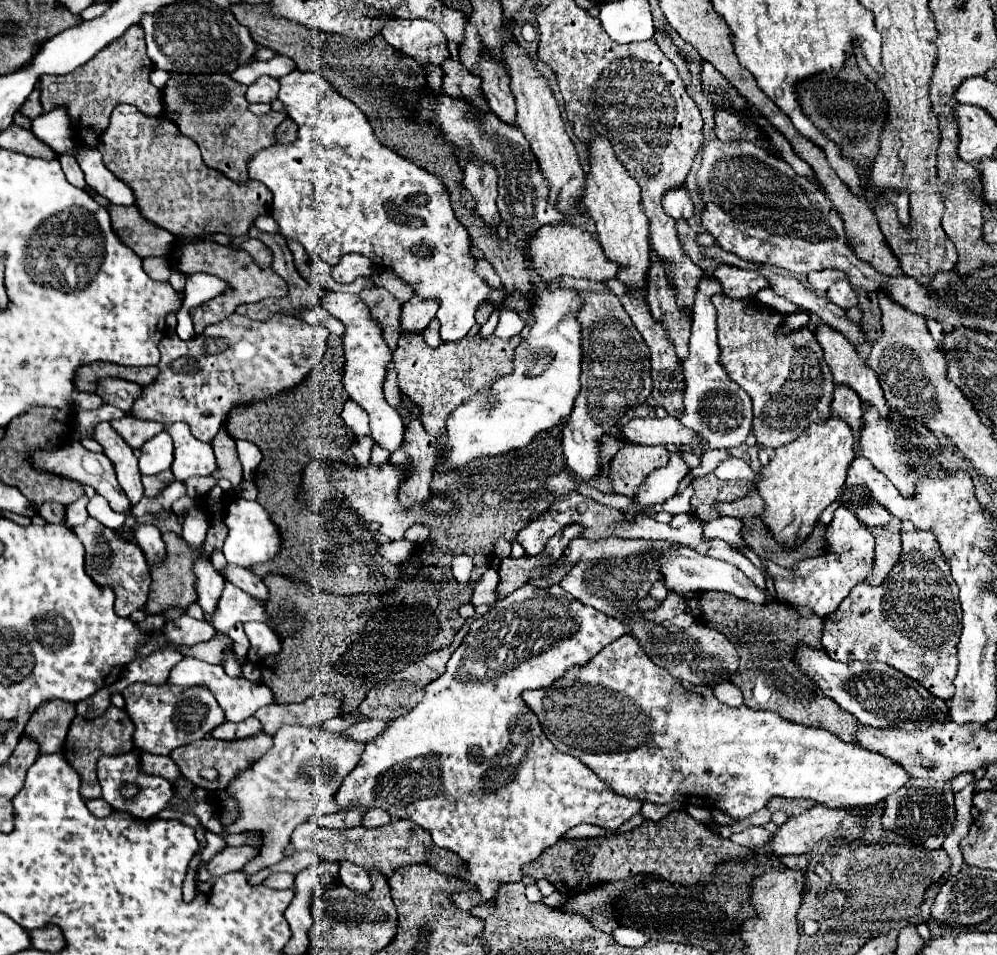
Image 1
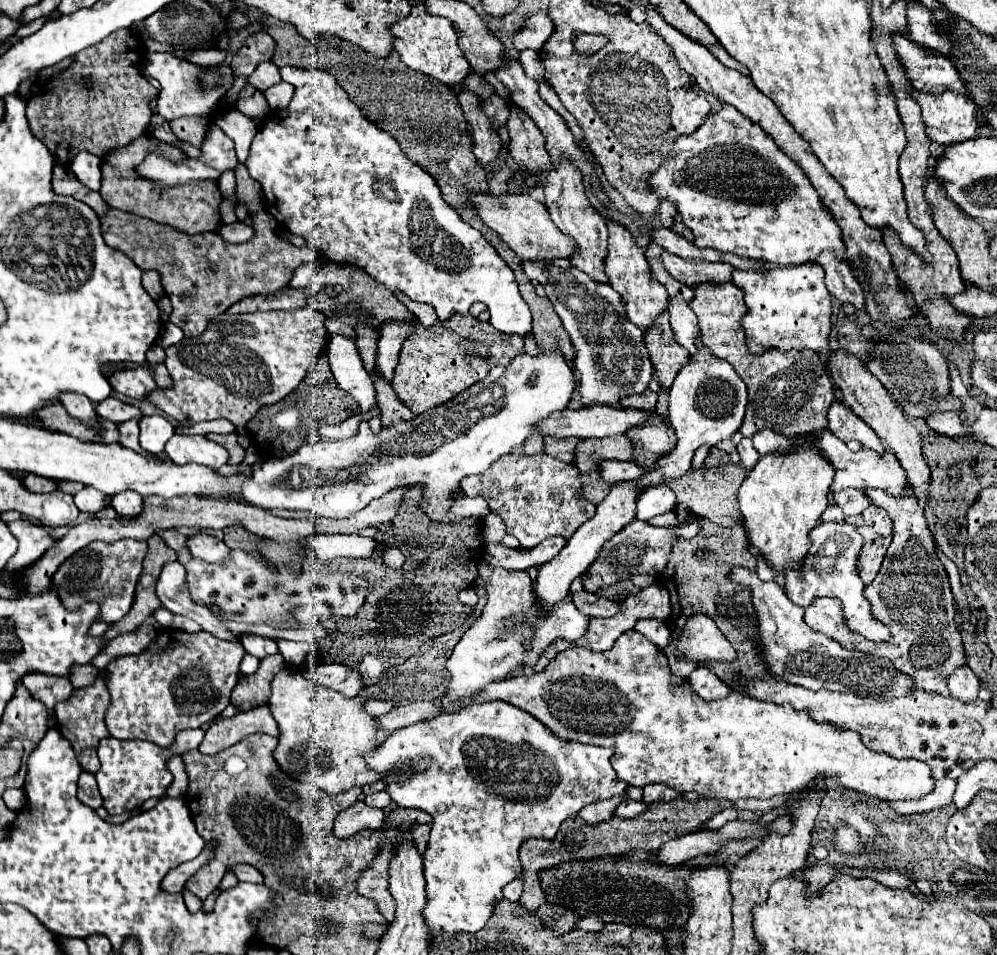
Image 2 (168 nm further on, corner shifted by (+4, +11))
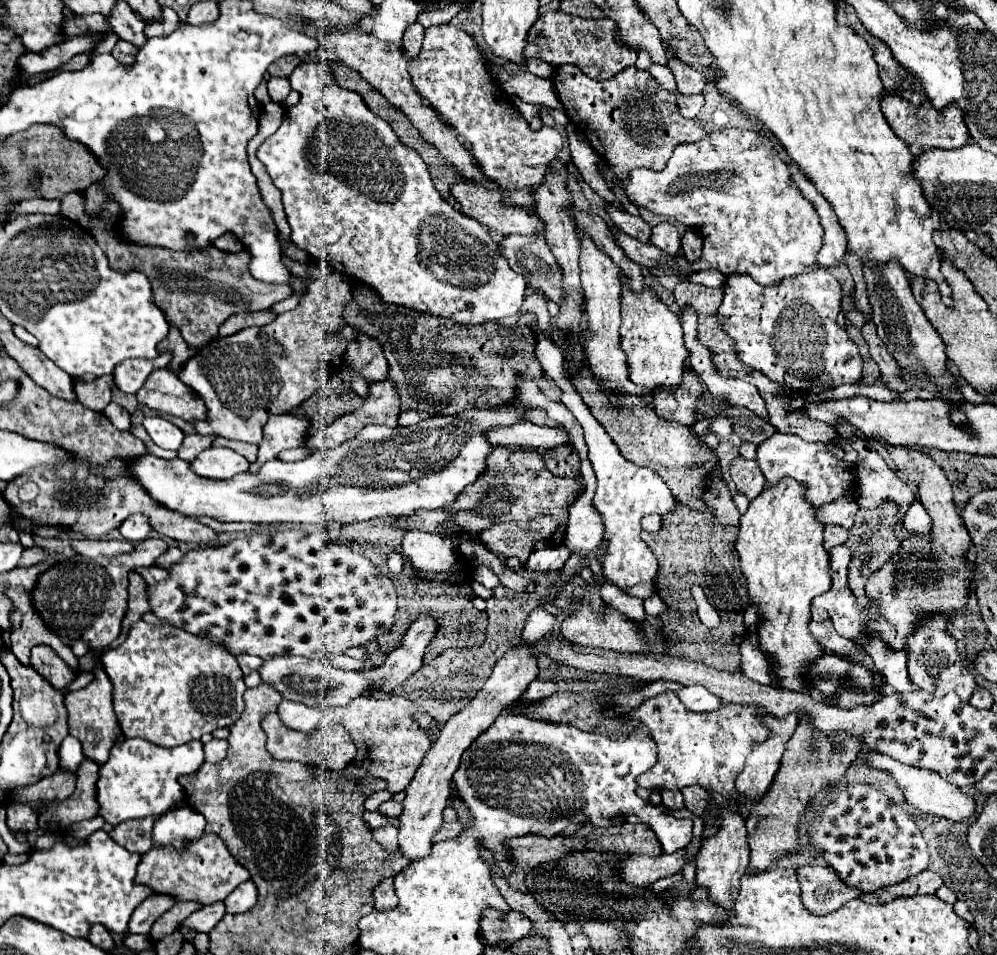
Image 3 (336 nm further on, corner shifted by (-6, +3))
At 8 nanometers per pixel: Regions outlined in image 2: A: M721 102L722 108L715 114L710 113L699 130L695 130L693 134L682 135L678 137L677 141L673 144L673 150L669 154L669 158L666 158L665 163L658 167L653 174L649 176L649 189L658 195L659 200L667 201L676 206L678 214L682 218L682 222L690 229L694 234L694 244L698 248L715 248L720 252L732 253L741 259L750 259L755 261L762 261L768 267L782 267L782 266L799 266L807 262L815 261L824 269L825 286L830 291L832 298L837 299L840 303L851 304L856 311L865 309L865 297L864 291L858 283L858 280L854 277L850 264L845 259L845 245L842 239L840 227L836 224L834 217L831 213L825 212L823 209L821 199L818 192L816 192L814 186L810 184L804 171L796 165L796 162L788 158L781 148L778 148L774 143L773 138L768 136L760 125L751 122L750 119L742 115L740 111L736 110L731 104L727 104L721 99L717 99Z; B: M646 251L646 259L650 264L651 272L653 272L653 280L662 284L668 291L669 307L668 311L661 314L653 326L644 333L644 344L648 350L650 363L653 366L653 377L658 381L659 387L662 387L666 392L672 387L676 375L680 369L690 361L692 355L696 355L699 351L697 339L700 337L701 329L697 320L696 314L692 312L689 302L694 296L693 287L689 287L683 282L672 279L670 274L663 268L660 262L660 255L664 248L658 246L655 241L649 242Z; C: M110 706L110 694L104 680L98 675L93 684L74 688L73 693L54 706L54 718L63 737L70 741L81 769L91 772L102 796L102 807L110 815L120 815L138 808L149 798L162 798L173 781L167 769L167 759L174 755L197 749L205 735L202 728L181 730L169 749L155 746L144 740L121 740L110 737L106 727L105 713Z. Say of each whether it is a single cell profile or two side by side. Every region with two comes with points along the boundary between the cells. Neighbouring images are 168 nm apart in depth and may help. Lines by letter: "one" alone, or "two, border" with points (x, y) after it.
A: two, border (844, 259), (832, 250), (825, 249), (815, 258), (815, 261)
B: two, border (668, 311), (668, 323), (673, 339), (691, 356)
C: two, border (109, 737), (103, 738), (97, 745), (96, 754), (100, 764), (93, 775)

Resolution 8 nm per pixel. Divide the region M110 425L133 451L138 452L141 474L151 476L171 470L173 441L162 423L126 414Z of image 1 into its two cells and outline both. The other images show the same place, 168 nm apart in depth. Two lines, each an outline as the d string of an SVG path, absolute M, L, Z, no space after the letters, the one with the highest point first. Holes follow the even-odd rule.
M128 414L121 419L110 422L110 425L135 452L138 452L146 441L161 431L165 431L165 426L162 423L136 419L136 417L131 417Z
M167 431L146 441L138 450L139 470L147 476L158 475L162 471L171 470L173 463L173 441Z

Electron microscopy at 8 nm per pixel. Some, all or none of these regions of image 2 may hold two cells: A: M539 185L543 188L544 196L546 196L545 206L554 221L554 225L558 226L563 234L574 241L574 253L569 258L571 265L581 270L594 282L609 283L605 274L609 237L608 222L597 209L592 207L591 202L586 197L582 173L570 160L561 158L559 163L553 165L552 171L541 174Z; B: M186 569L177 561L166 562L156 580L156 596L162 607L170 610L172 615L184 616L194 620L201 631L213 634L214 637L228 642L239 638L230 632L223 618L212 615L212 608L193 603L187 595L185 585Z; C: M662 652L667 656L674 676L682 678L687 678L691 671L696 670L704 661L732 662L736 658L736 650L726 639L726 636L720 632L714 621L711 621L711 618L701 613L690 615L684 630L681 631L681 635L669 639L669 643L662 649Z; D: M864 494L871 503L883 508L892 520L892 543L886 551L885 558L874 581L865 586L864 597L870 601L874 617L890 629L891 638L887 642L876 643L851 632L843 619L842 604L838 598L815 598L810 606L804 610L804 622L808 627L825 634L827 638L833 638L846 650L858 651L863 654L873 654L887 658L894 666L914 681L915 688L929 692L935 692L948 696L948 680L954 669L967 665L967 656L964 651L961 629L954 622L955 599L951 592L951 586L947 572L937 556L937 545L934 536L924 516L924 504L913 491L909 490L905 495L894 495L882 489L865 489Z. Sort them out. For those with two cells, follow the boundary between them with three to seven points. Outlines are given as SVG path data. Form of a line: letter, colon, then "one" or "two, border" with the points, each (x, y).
A: one
B: one
C: one
D: one

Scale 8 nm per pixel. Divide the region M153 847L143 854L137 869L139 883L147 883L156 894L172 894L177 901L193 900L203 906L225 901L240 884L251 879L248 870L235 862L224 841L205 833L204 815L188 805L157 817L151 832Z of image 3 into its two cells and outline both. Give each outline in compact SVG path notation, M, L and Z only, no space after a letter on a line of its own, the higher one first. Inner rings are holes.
M188 805L173 808L157 817L151 832L153 849L173 847L179 853L205 833L204 815Z
M201 834L186 851L179 853L173 847L151 849L143 854L137 869L139 883L147 883L156 894L172 894L177 901L193 900L203 906L225 901L240 884L251 879L248 870L235 862L224 841L214 834Z

